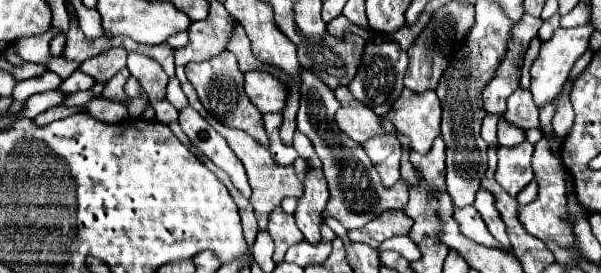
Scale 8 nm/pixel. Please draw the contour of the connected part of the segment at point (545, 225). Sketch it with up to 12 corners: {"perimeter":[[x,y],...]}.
{"perimeter":[[558,100],[540,110],[532,169],[538,198],[520,222],[542,242],[574,248],[562,160],[550,152]]}

